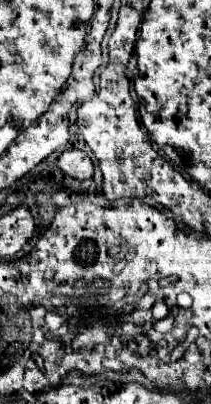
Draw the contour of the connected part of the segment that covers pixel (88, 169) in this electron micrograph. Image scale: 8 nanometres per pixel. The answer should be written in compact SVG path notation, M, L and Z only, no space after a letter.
M74 148L72 150L64 150L58 156L56 166L64 174L68 174L68 176L72 176L76 180L88 180L94 174L94 166L92 166L92 160L88 158L88 154L82 152L82 150L74 150Z

